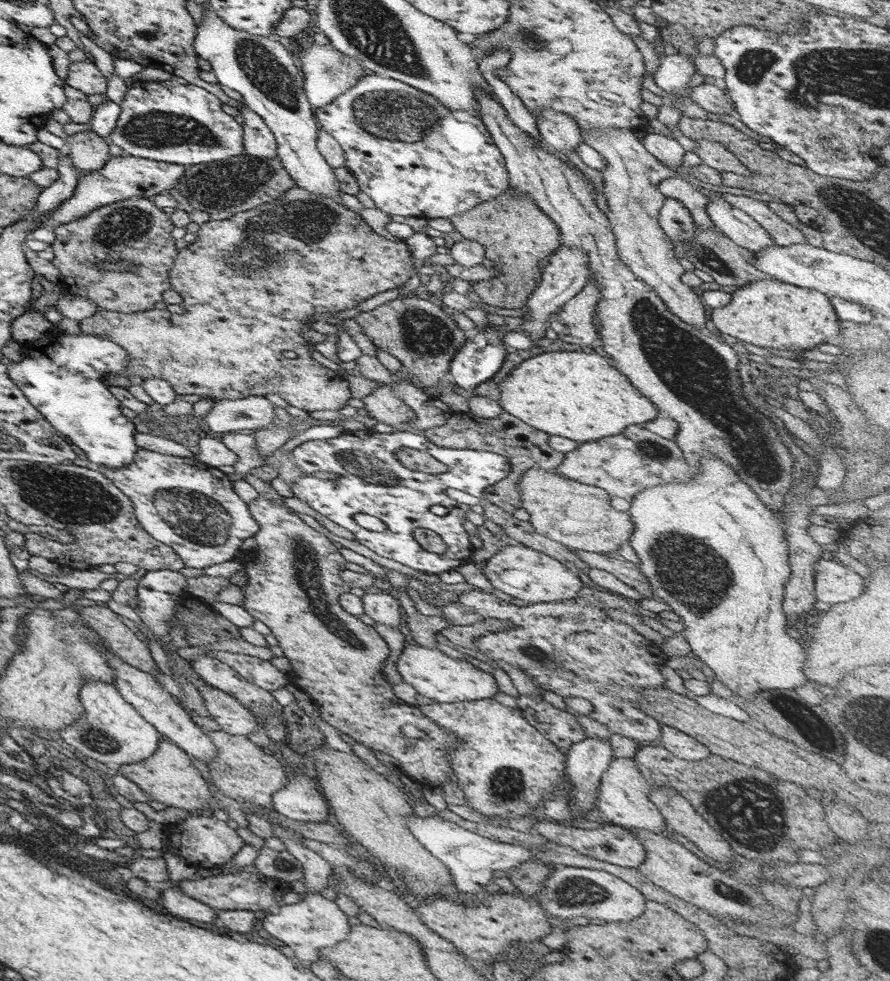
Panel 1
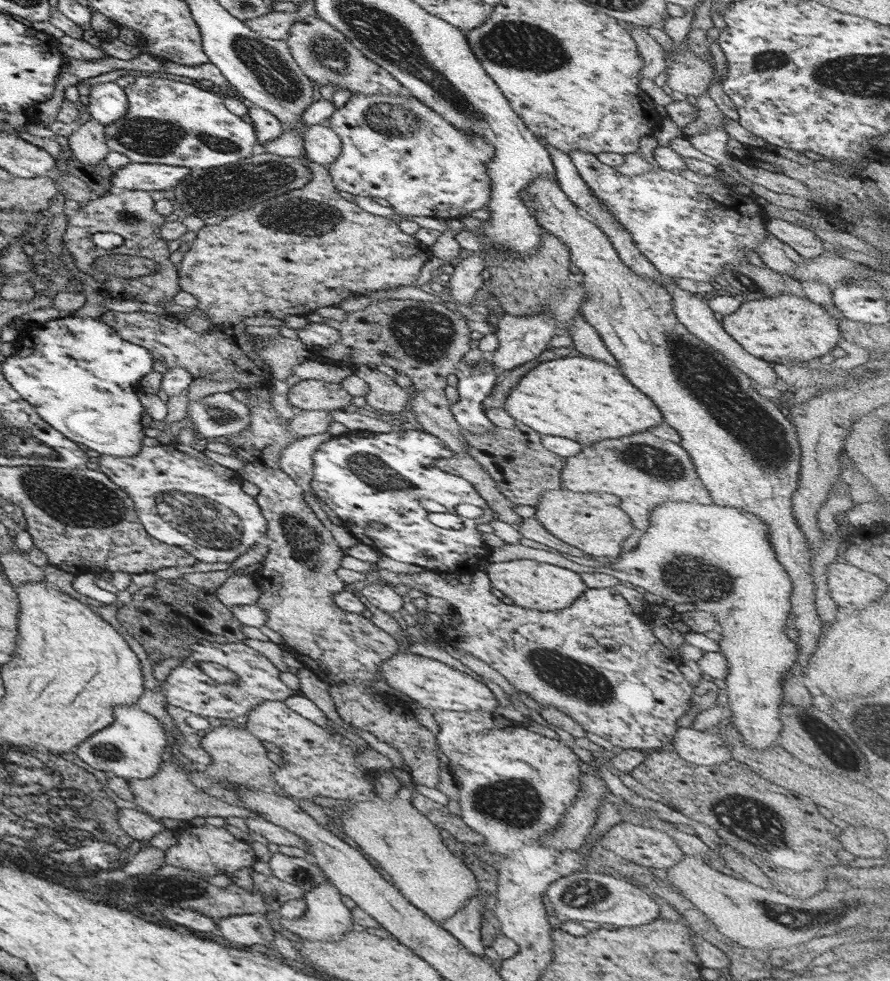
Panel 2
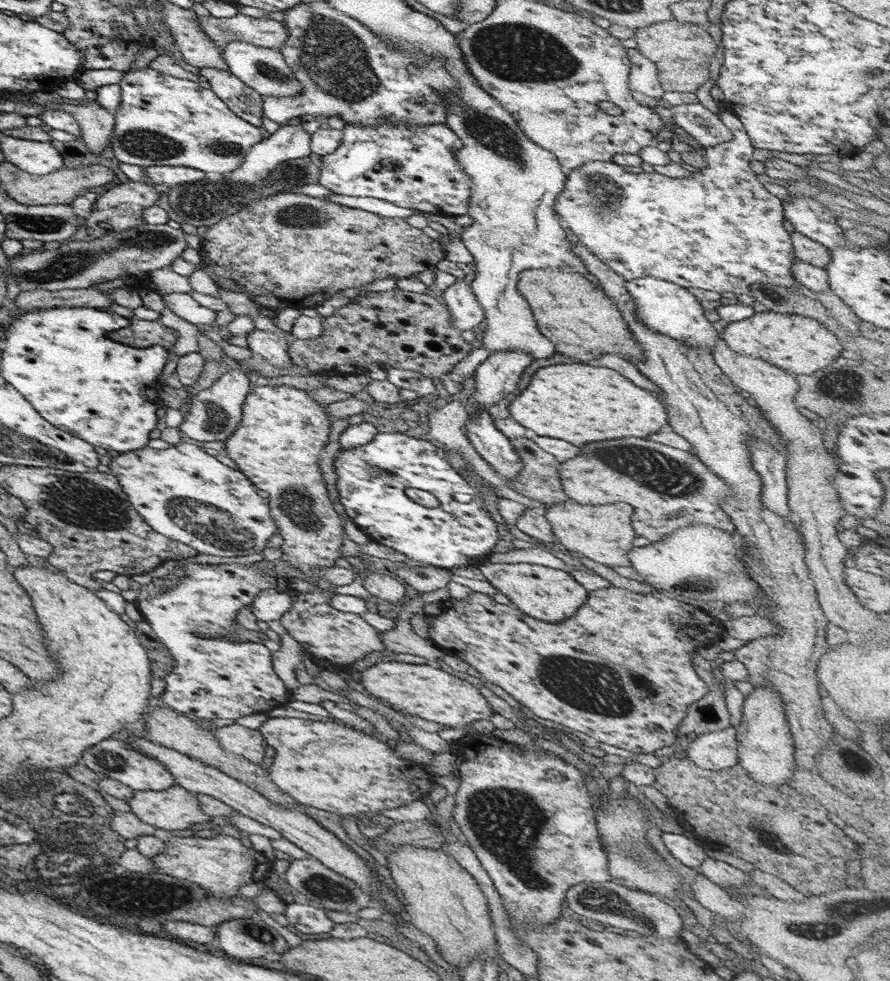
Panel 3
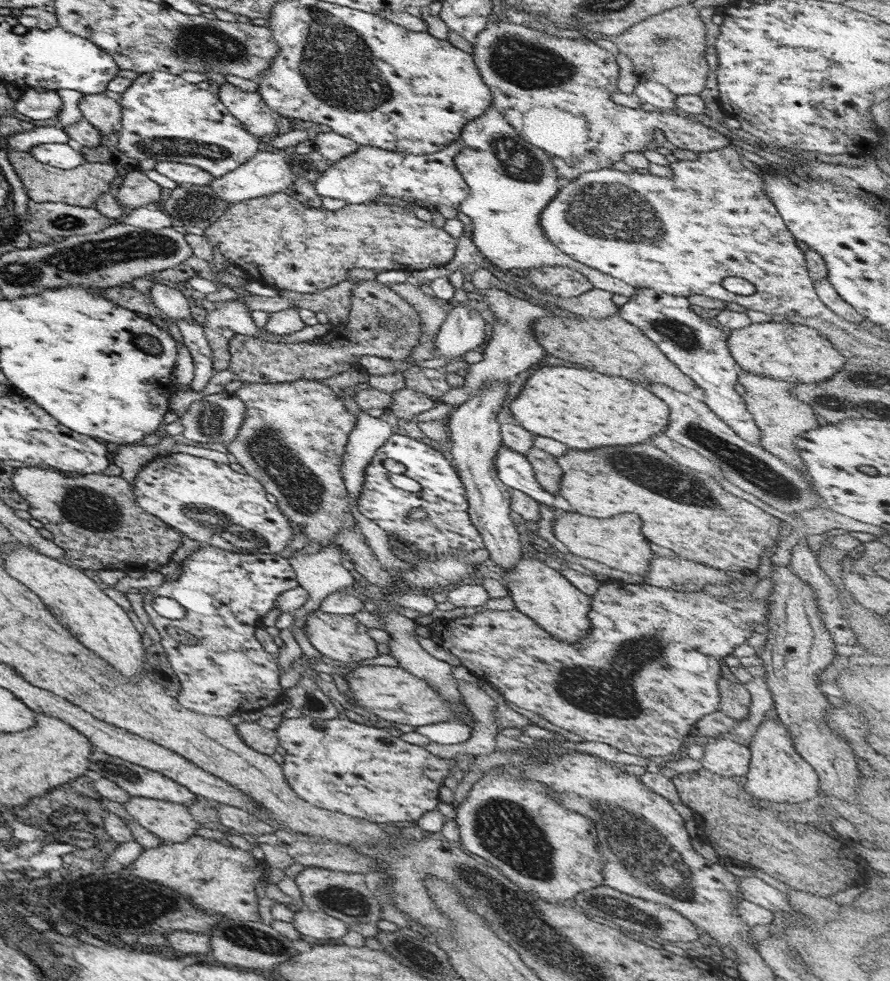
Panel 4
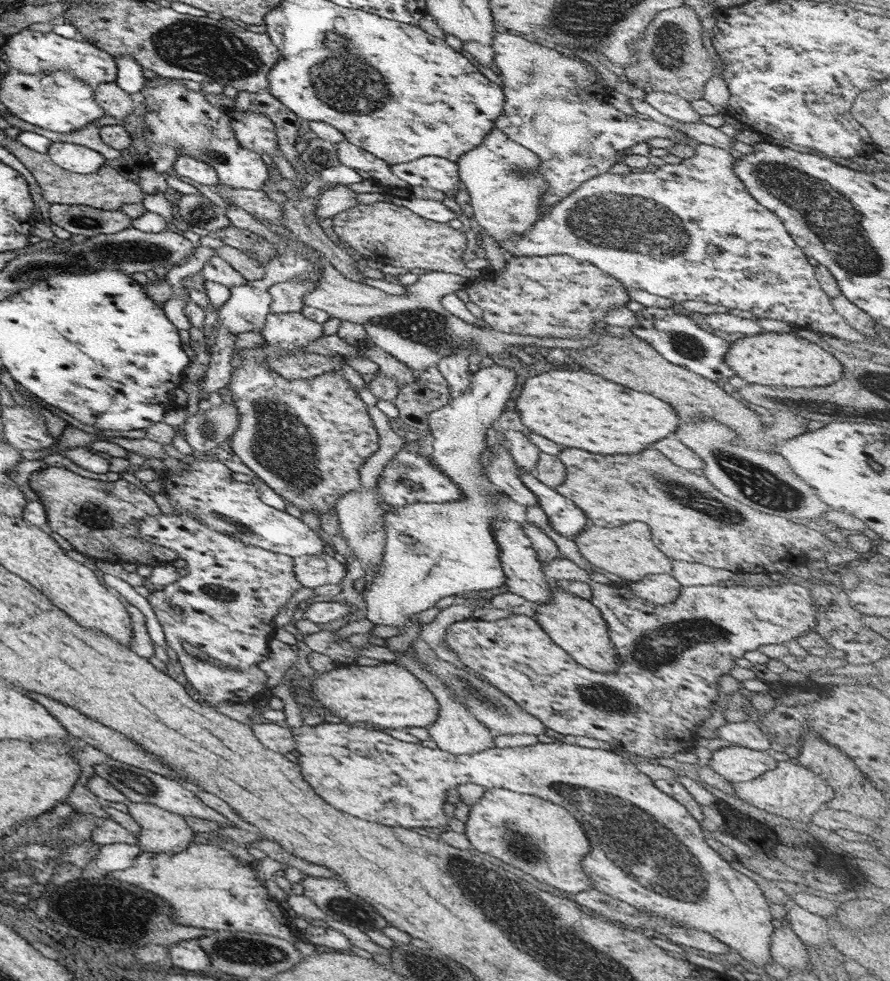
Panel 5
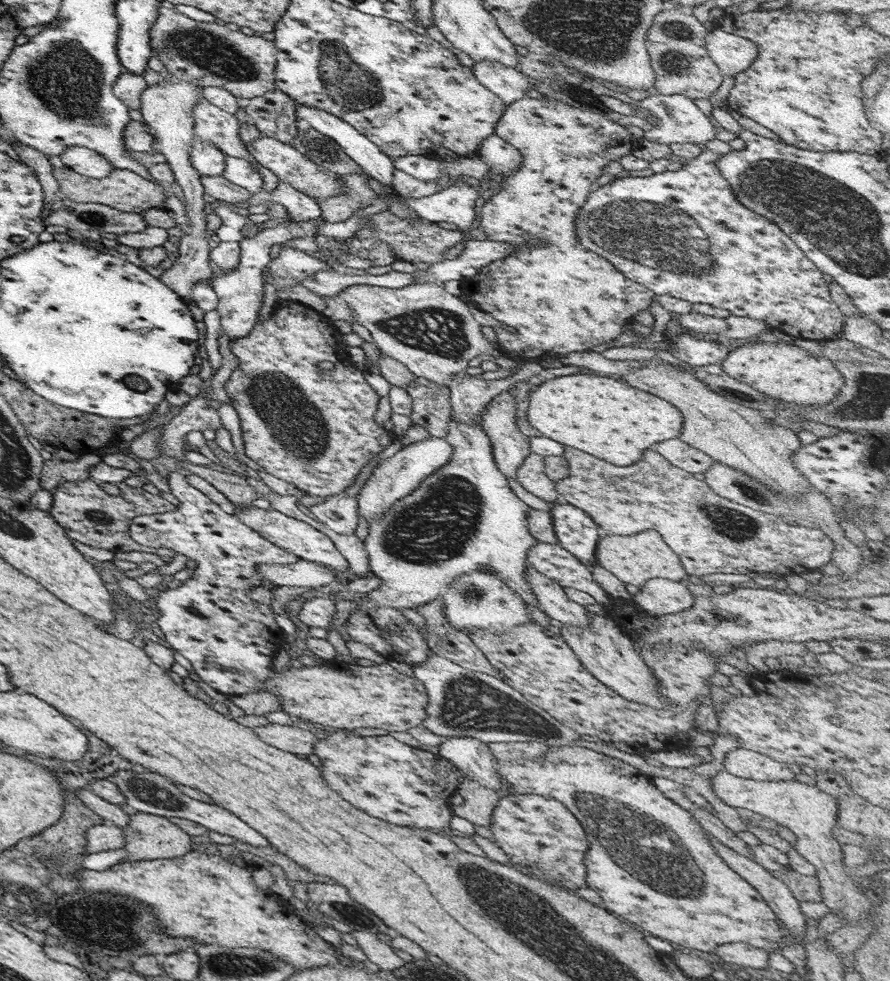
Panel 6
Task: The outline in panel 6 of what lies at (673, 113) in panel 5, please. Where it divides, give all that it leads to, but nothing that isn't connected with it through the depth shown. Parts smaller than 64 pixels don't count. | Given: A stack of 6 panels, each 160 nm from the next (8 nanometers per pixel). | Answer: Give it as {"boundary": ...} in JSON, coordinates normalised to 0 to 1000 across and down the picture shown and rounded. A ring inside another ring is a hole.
{"boundary":[[[735,96],[725,99],[718,104],[719,112],[727,112],[735,116],[739,122],[734,129],[722,136],[721,142],[734,146],[748,147],[754,146],[790,146],[803,141],[803,134],[794,118],[788,115],[788,112],[779,106],[779,103],[766,96]]]}

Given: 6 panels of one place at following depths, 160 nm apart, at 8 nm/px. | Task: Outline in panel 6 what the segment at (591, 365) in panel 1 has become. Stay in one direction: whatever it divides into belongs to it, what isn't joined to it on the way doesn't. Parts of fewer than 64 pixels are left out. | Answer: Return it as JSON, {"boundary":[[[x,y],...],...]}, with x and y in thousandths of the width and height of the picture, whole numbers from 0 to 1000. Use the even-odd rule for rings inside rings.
{"boundary":[[[642,381],[606,391],[594,401],[592,428],[612,446],[648,457],[691,475],[704,475],[720,467],[720,461],[747,446],[761,445],[766,426],[754,412],[678,383]]]}

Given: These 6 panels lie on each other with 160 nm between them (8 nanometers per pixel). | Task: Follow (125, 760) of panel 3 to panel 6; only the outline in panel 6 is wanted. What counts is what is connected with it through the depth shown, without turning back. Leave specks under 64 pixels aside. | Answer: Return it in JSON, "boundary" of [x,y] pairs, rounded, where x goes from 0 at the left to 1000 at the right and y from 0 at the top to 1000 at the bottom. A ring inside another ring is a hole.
{"boundary":[[[131,785],[129,789],[120,793],[133,803],[133,806],[140,813],[140,820],[151,824],[155,828],[163,830],[172,830],[185,835],[206,834],[228,842],[235,848],[242,848],[248,851],[263,854],[267,858],[279,860],[282,862],[289,862],[289,864],[296,864],[296,862],[303,862],[300,856],[281,844],[278,840],[273,839],[269,834],[264,833],[260,828],[252,826],[243,821],[230,820],[230,818],[221,818],[220,814],[211,812],[206,809],[198,799],[191,797],[184,792],[180,792],[174,788],[154,788],[146,785]]]}

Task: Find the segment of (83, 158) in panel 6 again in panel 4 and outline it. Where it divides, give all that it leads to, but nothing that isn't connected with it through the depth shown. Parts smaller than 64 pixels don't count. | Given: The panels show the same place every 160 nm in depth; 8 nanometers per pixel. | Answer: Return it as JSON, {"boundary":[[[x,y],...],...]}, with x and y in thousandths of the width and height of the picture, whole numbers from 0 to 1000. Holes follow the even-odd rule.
{"boundary":[[[75,146],[42,147],[42,149],[35,149],[31,156],[46,167],[71,173],[81,172],[96,166],[91,156],[80,152]]]}

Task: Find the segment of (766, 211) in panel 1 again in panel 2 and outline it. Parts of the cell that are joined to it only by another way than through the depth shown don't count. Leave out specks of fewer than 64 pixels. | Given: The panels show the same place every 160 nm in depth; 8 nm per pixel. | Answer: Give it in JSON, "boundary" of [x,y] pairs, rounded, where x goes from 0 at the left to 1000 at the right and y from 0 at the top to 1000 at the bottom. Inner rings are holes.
{"boundary":[[[860,221],[861,234],[900,262],[909,263],[926,257],[927,251],[913,235],[875,222]]]}

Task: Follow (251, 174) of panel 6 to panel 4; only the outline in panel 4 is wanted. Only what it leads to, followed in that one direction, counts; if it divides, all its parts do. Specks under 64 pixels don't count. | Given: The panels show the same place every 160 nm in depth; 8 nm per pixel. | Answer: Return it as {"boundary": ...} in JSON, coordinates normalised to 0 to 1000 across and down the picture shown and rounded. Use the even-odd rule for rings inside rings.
{"boundary":[[[172,72],[155,74],[131,102],[136,124],[130,151],[140,159],[174,165],[201,165],[247,181],[293,151],[290,141],[275,135],[244,98],[209,84],[201,76]]]}

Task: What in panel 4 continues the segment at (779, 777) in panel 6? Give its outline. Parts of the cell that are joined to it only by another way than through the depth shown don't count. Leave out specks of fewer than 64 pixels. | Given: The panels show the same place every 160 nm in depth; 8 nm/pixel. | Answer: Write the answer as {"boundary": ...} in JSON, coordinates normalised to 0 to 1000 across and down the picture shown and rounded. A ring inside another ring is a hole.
{"boundary":[[[802,753],[789,761],[787,778],[790,784],[813,792],[837,791],[843,772],[840,761],[821,753]]]}

